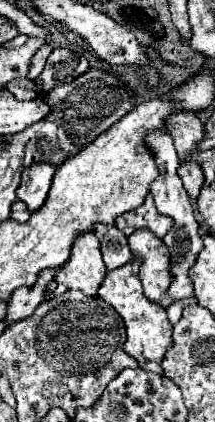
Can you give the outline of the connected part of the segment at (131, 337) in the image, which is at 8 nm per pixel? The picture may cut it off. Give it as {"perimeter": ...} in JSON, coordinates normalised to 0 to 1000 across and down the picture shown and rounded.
{"perimeter":[[[642,614],[595,618],[595,628],[540,637],[540,642],[502,642],[493,661],[474,666],[465,685],[456,685],[456,704],[474,704],[493,718],[512,718],[540,742],[577,756],[586,770],[586,813],[577,813],[577,832],[623,846],[642,855],[642,865],[679,879],[716,879],[735,889],[753,889],[753,846],[772,841],[772,827],[791,827],[791,808],[800,808],[800,765],[772,751],[772,732],[735,727],[716,713],[698,713],[688,704],[670,704],[660,694],[660,675],[642,661]]]}

